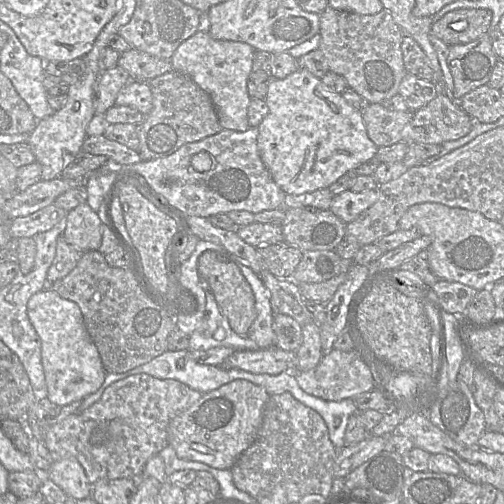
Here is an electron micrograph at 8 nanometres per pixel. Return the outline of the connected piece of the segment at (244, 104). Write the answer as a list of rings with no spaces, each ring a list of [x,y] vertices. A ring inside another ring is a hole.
[[[198,30],[183,41],[170,59],[172,70],[190,77],[210,97],[222,129],[244,132],[250,128],[247,82],[255,49],[247,43],[215,40],[207,30]]]

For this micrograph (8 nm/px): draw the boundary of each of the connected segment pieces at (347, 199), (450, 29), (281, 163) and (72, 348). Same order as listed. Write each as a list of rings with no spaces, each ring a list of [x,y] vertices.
[[[349,189],[334,196],[330,211],[345,224],[348,224],[373,205],[377,198],[377,189],[362,192],[353,192]]]
[[[457,9],[431,27],[431,35],[447,46],[465,45],[489,33],[492,13],[486,9]]]
[[[299,68],[296,72],[292,73],[284,79],[272,79],[268,86],[265,102],[268,106],[269,112],[257,127],[257,148],[261,160],[271,175],[271,178],[285,194],[300,195],[303,193],[328,188],[342,175],[350,170],[356,169],[360,164],[373,158],[377,153],[378,147],[368,137],[361,112],[347,103],[341,94],[329,91],[319,78],[315,77],[306,69]]]
[[[42,290],[30,297],[27,314],[41,341],[46,397],[54,404],[64,406],[82,401],[99,390],[107,373],[98,349],[85,328],[78,305],[52,290]]]

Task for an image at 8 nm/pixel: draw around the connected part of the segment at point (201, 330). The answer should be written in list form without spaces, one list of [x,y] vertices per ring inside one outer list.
[[[208,287],[205,288],[205,294],[205,315],[189,336],[189,350],[209,350],[221,346],[246,351],[259,349],[248,336],[240,336],[232,330]]]

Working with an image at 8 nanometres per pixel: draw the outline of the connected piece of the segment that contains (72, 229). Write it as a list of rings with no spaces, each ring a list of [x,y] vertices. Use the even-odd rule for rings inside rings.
[[[87,203],[67,212],[64,221],[64,240],[81,252],[99,249],[102,240],[102,222],[97,212]]]

